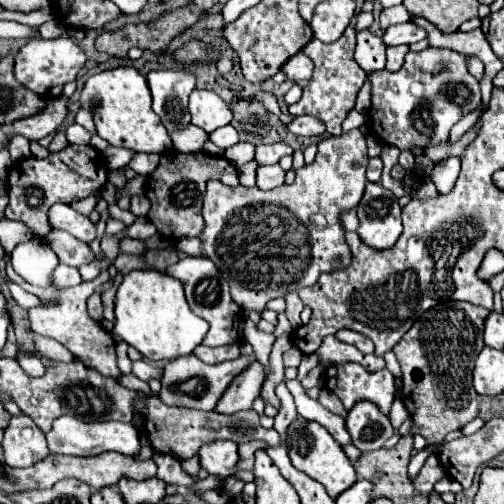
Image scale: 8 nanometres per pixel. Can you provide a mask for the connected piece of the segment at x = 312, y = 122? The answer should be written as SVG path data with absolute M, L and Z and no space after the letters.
M303 115L303 117L295 117L295 121L289 125L289 131L303 137L319 137L325 133L325 127L319 119Z

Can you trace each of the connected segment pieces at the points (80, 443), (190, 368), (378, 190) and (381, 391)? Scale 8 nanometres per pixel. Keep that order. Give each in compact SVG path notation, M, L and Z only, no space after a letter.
M63 415L53 421L53 429L47 433L47 443L51 453L63 453L63 455L77 455L77 457L93 457L103 451L117 451L129 457L135 457L141 449L139 433L133 423L121 423L121 421L109 421L109 423L85 423L71 415Z
M195 355L173 359L163 369L161 401L165 405L183 405L183 407L195 407L195 409L203 409L203 411L213 411L217 401L221 399L223 391L231 385L231 381L239 373L243 373L251 365L251 361L253 359L247 357L247 355L241 355L239 359L225 361L225 363L219 363L219 365L205 365Z
M367 183L357 207L357 235L371 249L383 251L395 245L401 235L401 207L397 197L379 183Z
M351 367L349 379L327 379L325 385L343 401L347 411L359 401L371 401L389 417L395 399L395 379L387 369L369 373L361 367Z

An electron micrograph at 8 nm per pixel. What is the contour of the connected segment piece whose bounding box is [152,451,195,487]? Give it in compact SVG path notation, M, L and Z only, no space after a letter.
M153 452L152 459L157 465L157 477L161 481L165 481L167 485L181 485L181 487L189 487L193 485L193 477L187 475L181 469L181 461L171 457L171 455L163 455L163 453Z

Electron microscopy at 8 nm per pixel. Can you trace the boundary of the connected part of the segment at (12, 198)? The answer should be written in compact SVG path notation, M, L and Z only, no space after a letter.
M67 145L63 151L49 155L47 159L23 159L11 165L7 175L9 205L5 209L7 219L25 223L35 237L51 233L47 211L55 203L73 203L85 199L89 193L101 189L107 183L107 169L103 167L99 153L91 145Z

